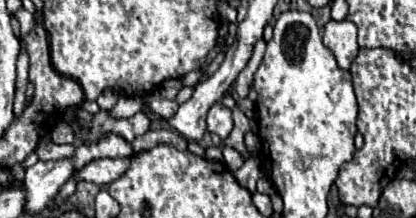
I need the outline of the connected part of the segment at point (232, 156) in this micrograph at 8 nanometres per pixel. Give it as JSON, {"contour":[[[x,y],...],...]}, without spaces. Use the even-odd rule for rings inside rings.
{"contour":[[[222,145],[222,153],[224,153],[224,161],[226,161],[226,165],[228,165],[232,171],[236,171],[236,169],[242,167],[244,159],[240,157],[240,153],[238,153],[236,149],[232,149],[232,147],[224,147],[224,145]]]}

